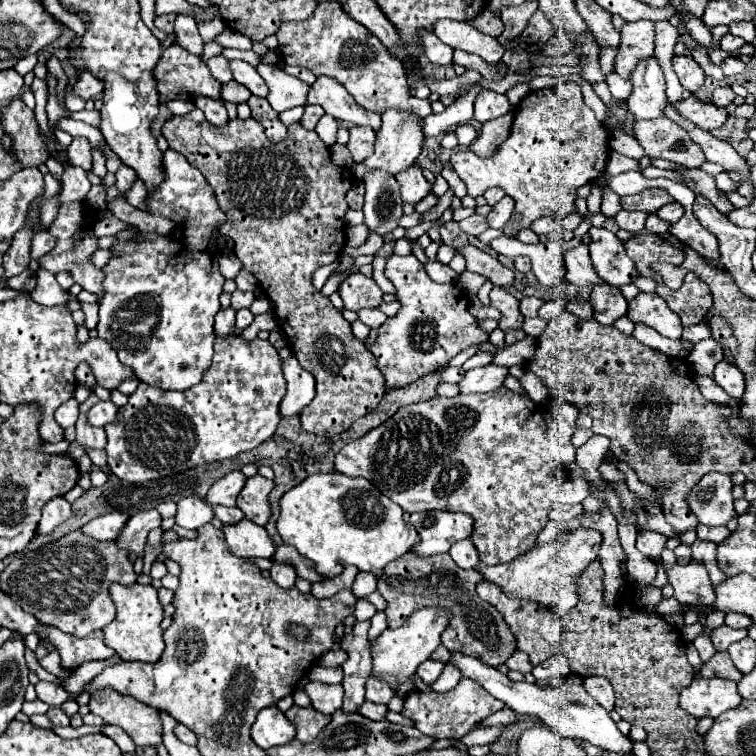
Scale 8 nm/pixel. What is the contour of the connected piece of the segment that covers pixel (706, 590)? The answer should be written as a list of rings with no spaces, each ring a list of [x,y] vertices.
[[[691,560],[685,566],[677,564],[673,568],[665,568],[665,572],[669,576],[669,584],[675,588],[675,598],[681,604],[701,604],[705,614],[713,612],[715,592],[703,562]]]

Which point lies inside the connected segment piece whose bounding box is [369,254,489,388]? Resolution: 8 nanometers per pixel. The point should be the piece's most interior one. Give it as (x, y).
(434, 324)

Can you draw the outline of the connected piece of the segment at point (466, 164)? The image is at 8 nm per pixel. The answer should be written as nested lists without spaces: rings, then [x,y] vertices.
[[[563,82],[553,88],[543,88],[539,90],[539,94],[531,92],[517,104],[511,134],[507,136],[505,144],[501,144],[501,148],[497,150],[497,156],[477,158],[477,154],[471,150],[455,152],[451,156],[451,166],[465,182],[469,196],[481,196],[489,188],[503,188],[515,200],[515,206],[517,206],[515,214],[519,214],[519,222],[509,222],[503,228],[507,236],[515,236],[517,230],[527,228],[533,220],[541,216],[563,218],[575,212],[573,192],[575,188],[597,180],[605,172],[605,166],[609,160],[609,140],[611,140],[611,132],[605,130],[605,126],[585,106],[581,88],[575,82]]]

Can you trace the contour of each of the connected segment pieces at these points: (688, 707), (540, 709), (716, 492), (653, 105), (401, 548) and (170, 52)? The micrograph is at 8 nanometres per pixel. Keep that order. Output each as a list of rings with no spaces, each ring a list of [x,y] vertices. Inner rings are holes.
[[[695,678],[681,692],[681,708],[697,718],[717,718],[723,712],[739,706],[739,702],[741,694],[737,692],[737,682],[733,680]]]
[[[451,654],[451,664],[455,664],[463,672],[463,676],[473,678],[481,686],[485,686],[485,690],[491,692],[491,696],[503,700],[511,710],[515,710],[519,714],[539,716],[547,726],[551,726],[557,734],[561,734],[565,738],[585,740],[589,744],[595,744],[595,746],[609,750],[609,752],[615,752],[615,754],[633,754],[633,742],[629,740],[629,736],[621,734],[617,724],[609,718],[607,710],[603,706],[599,706],[591,696],[587,696],[584,689],[584,679],[577,674],[571,673],[561,688],[539,688],[537,684],[511,682],[507,676],[503,676],[509,672],[509,668],[505,664],[501,664],[495,670],[495,668],[483,664],[481,660],[465,656],[465,654]]]
[[[718,472],[706,474],[687,496],[689,510],[701,524],[725,526],[735,516],[732,487],[730,475]]]
[[[655,56],[643,60],[631,78],[633,92],[627,100],[629,112],[635,120],[651,120],[663,116],[667,94],[665,94],[665,76],[655,60]]]
[[[339,472],[311,474],[301,484],[285,492],[281,498],[281,516],[277,520],[277,530],[285,544],[295,546],[301,556],[315,562],[315,570],[323,578],[339,576],[351,564],[355,564],[363,572],[379,574],[389,562],[409,552],[419,540],[417,530],[403,520],[403,510],[393,500],[383,496],[369,480],[349,478]]]
[[[177,44],[163,50],[153,74],[157,78],[159,94],[169,100],[193,100],[197,96],[221,98],[221,84],[211,76],[207,64]]]

